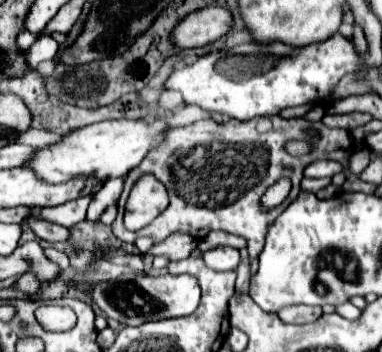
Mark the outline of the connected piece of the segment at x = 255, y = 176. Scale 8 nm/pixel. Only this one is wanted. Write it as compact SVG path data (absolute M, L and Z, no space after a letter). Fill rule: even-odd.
M260 116L248 122L230 120L226 124L216 124L206 118L182 128L166 130L162 144L150 150L140 166L124 176L124 188L118 200L118 216L112 222L112 232L122 242L134 242L138 236L150 236L158 244L174 232L190 234L194 240L202 240L210 230L224 230L244 236L248 240L246 248L250 258L256 258L264 246L268 226L298 196L302 170L314 160L336 160L346 168L350 160L350 134L340 128L328 128L322 122L310 122L306 118L286 120L282 116ZM306 128L316 128L318 136L310 138ZM290 140L310 140L314 150L304 156L290 156L286 152L286 142ZM146 172L152 172L166 190L170 190L170 204L146 228L128 232L122 226L124 204L130 186L134 186L134 182ZM280 178L288 178L292 182L288 198L276 208L262 210L262 194Z

